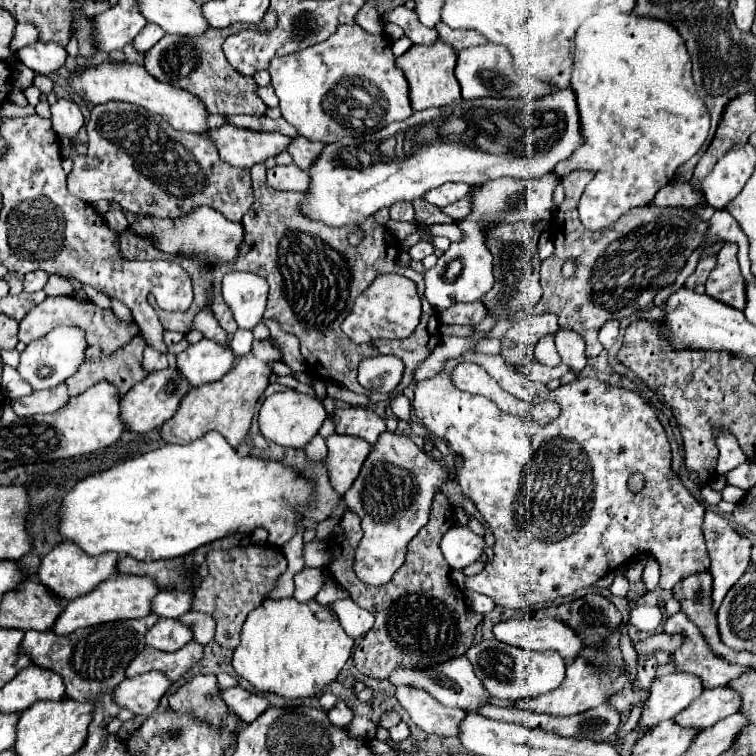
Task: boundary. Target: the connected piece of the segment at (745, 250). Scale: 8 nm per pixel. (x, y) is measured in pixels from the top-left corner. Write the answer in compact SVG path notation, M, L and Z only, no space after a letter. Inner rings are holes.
M716 210L716 214L710 218L710 230L704 240L710 236L716 236L716 240L728 240L738 245L738 262L744 280L754 280L754 274L750 270L749 241L738 222L730 216L726 210Z

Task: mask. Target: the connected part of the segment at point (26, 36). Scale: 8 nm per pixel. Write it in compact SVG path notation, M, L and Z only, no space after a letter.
M18 22L16 24L16 30L14 30L14 40L12 40L12 48L24 48L28 44L34 44L38 42L38 30L32 26L32 24L22 24Z

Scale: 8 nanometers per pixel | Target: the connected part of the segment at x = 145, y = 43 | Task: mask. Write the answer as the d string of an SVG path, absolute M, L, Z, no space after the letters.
M146 24L144 30L134 38L132 46L136 48L138 54L146 54L148 48L152 48L166 32L162 32L162 28L158 28L158 24Z

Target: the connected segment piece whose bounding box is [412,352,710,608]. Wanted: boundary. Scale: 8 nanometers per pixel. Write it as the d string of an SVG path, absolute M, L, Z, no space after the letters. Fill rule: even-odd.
M466 352L466 354L462 354L462 356L454 358L454 360L448 360L444 364L444 368L436 376L432 376L432 378L428 378L424 382L418 382L416 390L414 390L412 406L414 406L414 414L418 416L418 420L432 434L444 438L450 444L450 448L464 458L464 466L456 472L456 480L462 486L462 492L476 504L478 512L482 514L484 522L490 526L490 530L492 530L492 534L496 538L496 542L494 542L494 562L490 562L480 574L476 574L472 578L466 578L466 588L490 596L496 604L502 604L504 608L526 608L526 606L534 606L534 604L540 604L540 602L552 602L558 596L568 596L568 594L576 592L578 588L592 586L596 580L600 580L602 576L606 576L608 572L612 572L616 568L626 566L628 562L636 560L640 554L652 554L656 558L656 562L660 564L660 588L666 588L666 590L672 590L674 584L680 582L682 578L686 578L690 574L696 574L696 572L704 572L704 570L710 568L710 560L706 544L704 544L702 528L700 528L700 524L692 524L690 526L690 520L704 520L706 508L684 488L680 478L672 472L672 468L670 468L670 464L672 464L672 448L670 448L670 442L666 438L666 430L660 424L660 420L656 416L656 410L638 392L626 390L626 388L606 388L598 378L576 378L570 384L562 384L558 390L550 390L546 384L530 382L526 376L522 376L522 372L516 372L516 366L508 364L504 360L504 356L500 356L500 354L494 356L494 354ZM458 362L474 362L478 366L482 366L508 394L516 396L518 400L526 400L526 402L532 402L532 404L540 404L540 402L548 402L548 400L556 402L560 406L560 416L542 426L542 424L530 420L528 416L512 416L512 414L502 412L486 396L470 394L470 392L462 392L462 390L454 388L452 382L450 382L450 370ZM632 472L644 474L644 488L640 492L636 492L636 494L630 492L628 486L626 486Z

